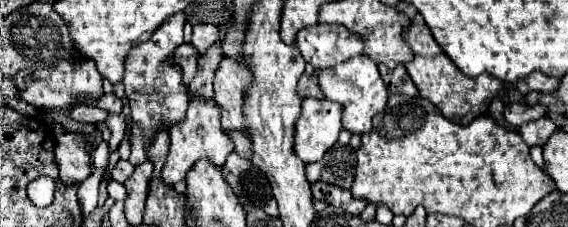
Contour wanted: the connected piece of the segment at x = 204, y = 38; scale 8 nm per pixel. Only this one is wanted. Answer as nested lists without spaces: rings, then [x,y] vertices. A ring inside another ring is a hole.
[[[198,24],[198,26],[194,26],[192,44],[194,44],[194,50],[198,54],[204,54],[208,50],[208,46],[214,44],[216,38],[218,38],[218,26],[212,26],[212,24]]]

